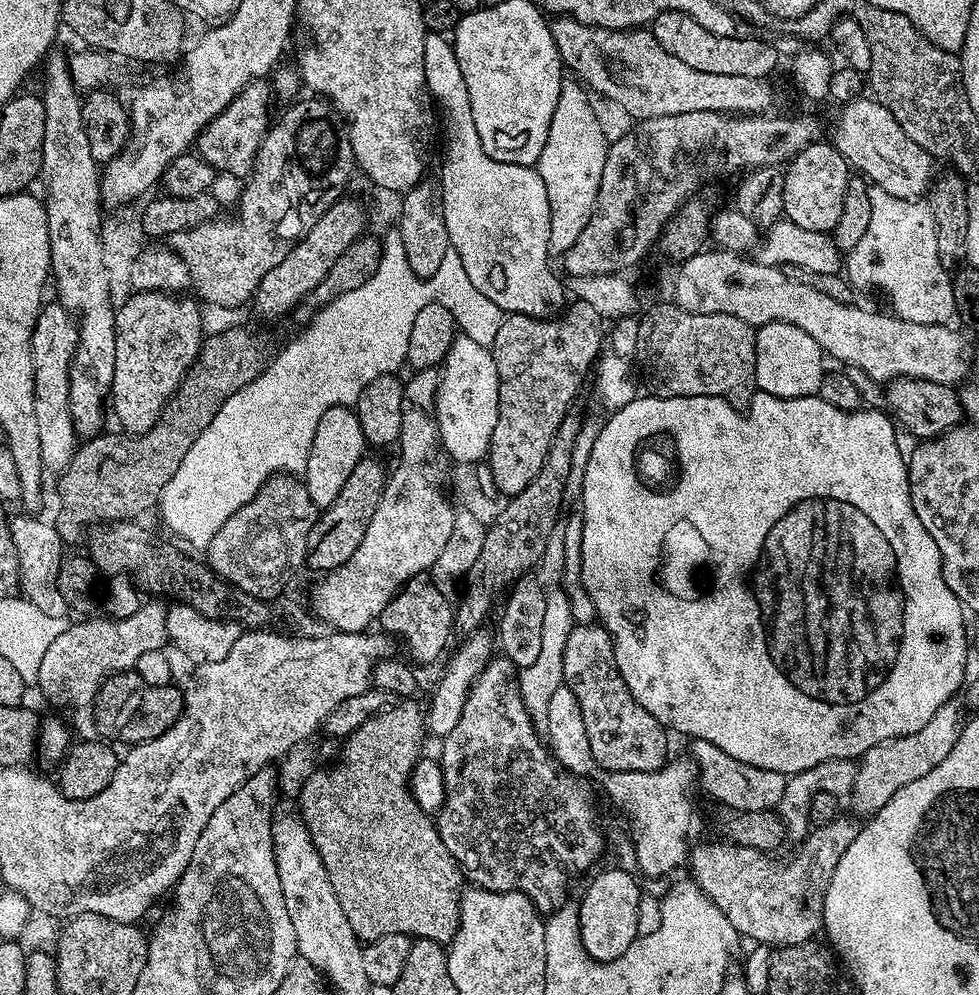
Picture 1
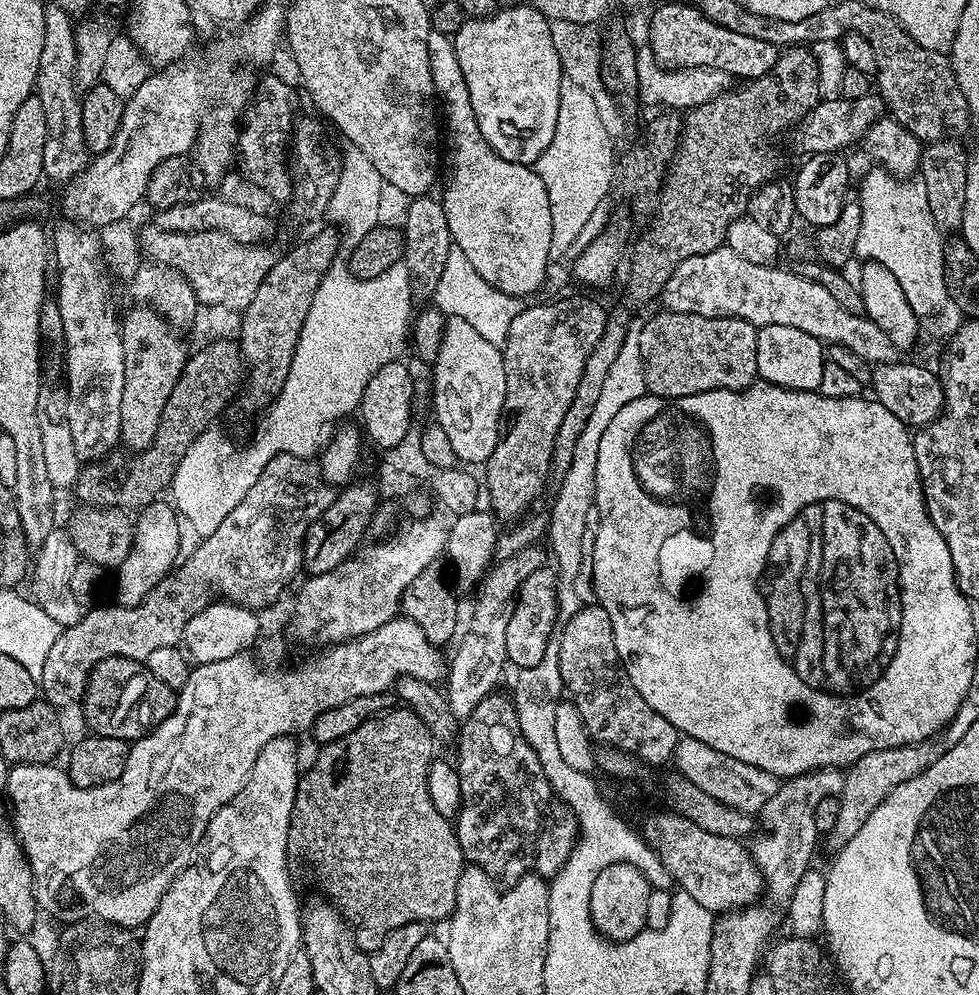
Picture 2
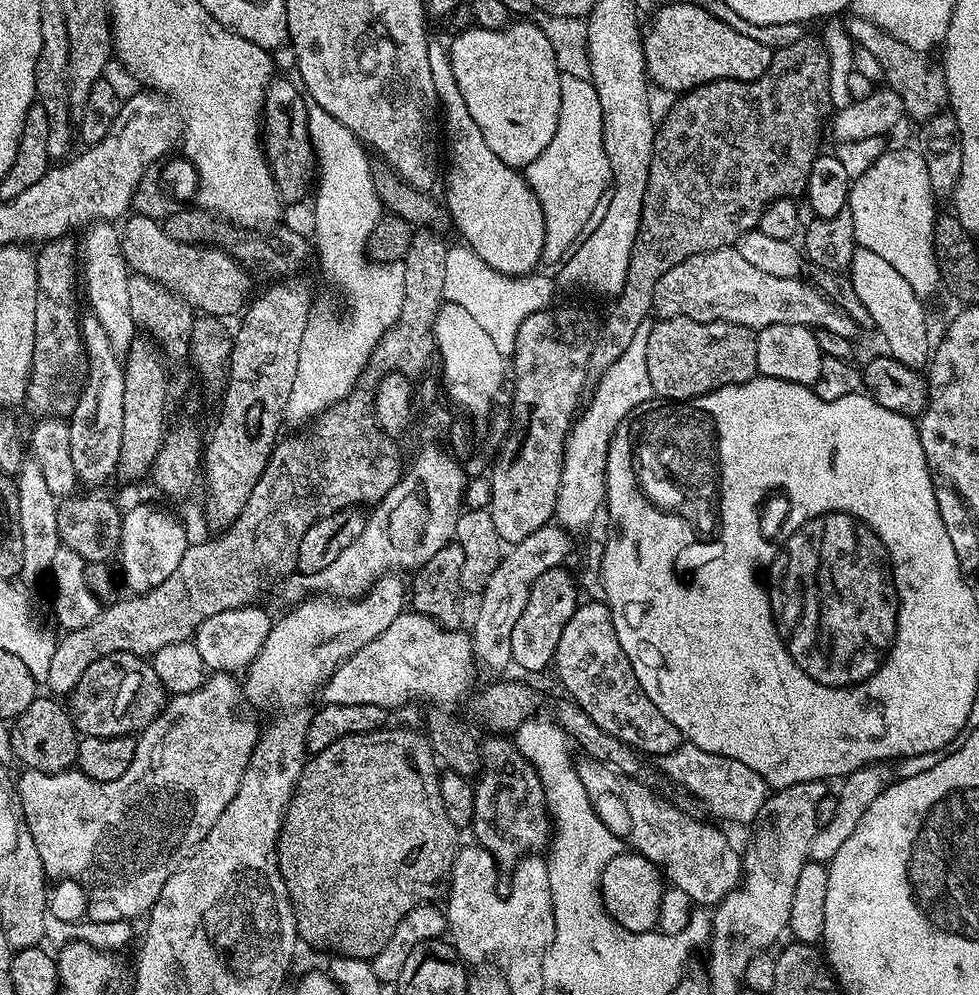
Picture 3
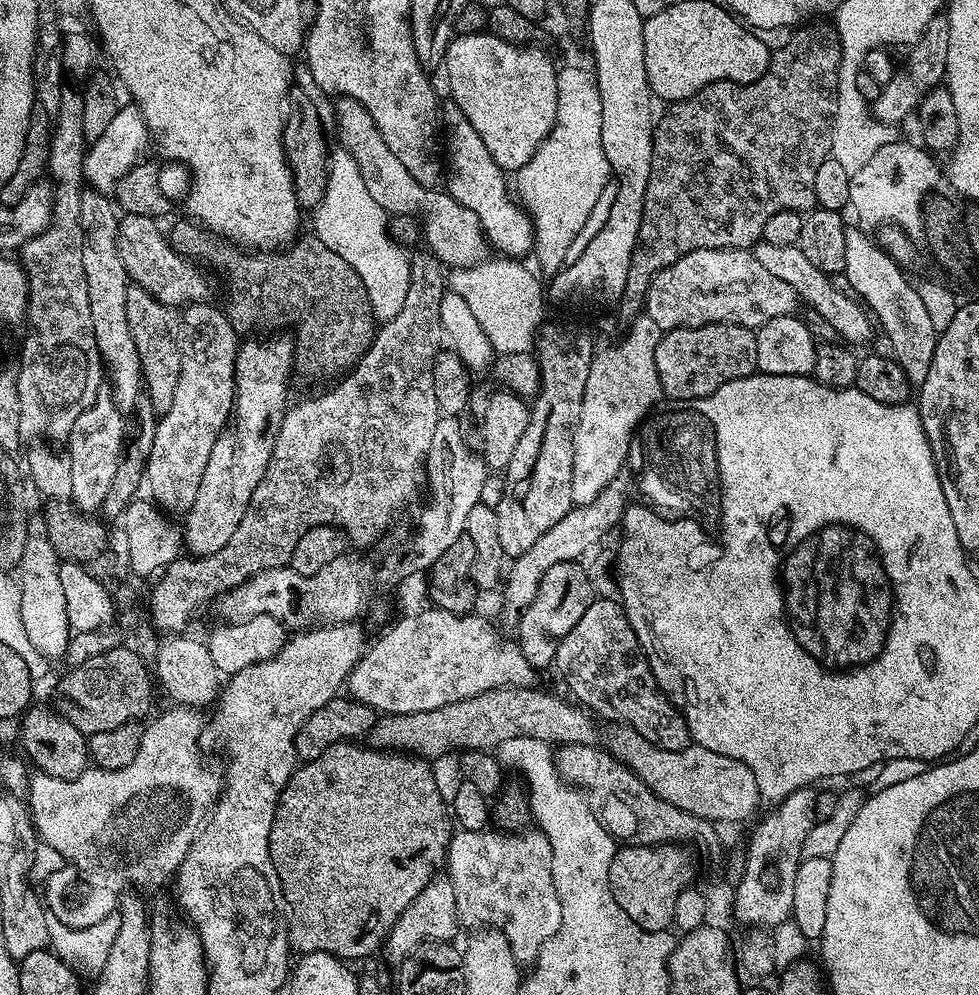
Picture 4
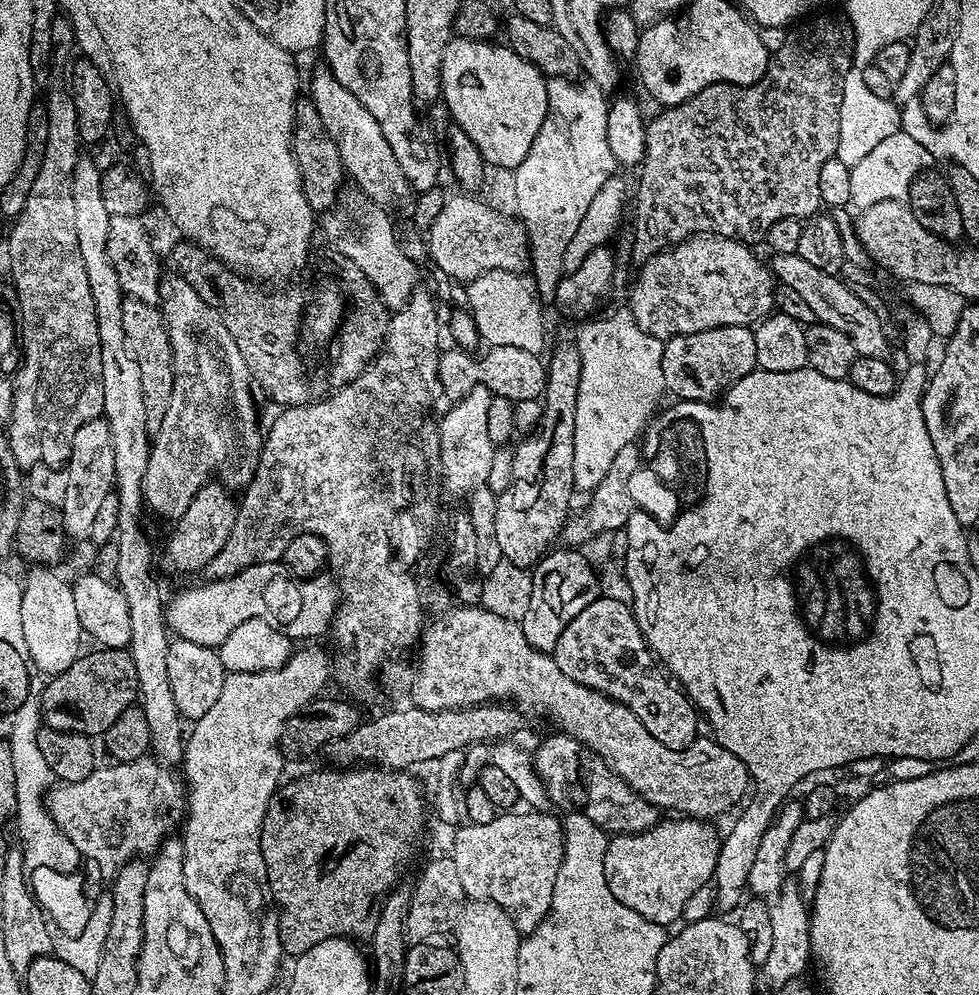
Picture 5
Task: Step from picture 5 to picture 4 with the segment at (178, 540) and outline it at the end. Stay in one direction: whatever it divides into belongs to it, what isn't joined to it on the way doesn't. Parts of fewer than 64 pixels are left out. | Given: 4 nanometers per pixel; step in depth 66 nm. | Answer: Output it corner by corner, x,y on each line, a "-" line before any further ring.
284,336
252,339
256,338
245,339
248,341
236,349
236,400
232,404
230,423
220,431
210,450
210,462
206,462
206,470
202,470
194,506
188,508
182,520
182,544
194,556
209,556
230,542
266,470
282,426
288,375
294,372
293,341

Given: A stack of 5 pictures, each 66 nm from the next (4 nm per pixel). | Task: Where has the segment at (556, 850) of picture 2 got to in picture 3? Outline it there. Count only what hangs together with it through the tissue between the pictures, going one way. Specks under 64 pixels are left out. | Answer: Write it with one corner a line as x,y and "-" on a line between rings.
500,734
487,738
480,748
480,771
474,780
476,793
470,832
476,835
475,843
486,849
497,865
512,866
525,856
547,849
554,829
534,766
526,762
511,739

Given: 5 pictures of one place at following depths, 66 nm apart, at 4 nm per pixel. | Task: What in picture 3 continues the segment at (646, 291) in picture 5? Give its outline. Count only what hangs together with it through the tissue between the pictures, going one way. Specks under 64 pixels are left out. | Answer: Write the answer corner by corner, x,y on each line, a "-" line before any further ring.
735,247
703,252
678,262
674,270
666,270
654,286
653,313
660,318
694,318
694,322
725,320
738,326
759,330
775,324
806,326
810,329
830,330
852,340
858,326
848,315
828,301
815,284
804,278
774,278
746,262

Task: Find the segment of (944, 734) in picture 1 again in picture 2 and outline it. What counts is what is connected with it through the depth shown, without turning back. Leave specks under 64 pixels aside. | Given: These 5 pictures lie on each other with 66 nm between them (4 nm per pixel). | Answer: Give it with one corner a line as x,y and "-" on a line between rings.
925,742
898,746
890,750
874,750
851,764
844,772
844,785
838,793
840,798
838,823
834,825
834,830
826,834
829,853
835,854
844,849
846,842
850,842
850,838
854,838
858,830
862,830
866,818
870,818
870,814
874,814
874,810
882,806
882,802
888,797
890,790
894,790
894,786
902,786
902,782
910,782
910,778
914,778
936,761
938,748
934,745
935,743

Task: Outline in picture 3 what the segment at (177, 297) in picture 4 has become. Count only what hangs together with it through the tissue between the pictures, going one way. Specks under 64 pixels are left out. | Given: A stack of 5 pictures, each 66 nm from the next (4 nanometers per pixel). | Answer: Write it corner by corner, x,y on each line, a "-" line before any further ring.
129,215
123,224
119,229
122,254
135,275
145,276
166,286
197,313
206,316
235,317
249,303
249,273
229,252
211,246
178,242
166,234
161,221
145,216

